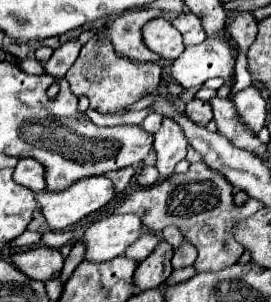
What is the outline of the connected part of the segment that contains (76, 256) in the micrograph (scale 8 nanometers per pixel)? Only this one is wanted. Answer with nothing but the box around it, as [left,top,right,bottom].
[59,242,85,284]

